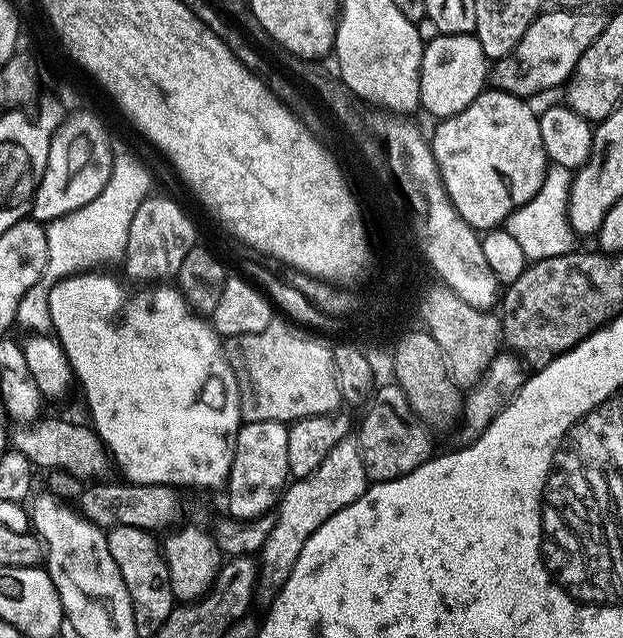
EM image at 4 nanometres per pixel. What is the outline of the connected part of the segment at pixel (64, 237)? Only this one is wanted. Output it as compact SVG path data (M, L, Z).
M125 154L114 157L113 171L107 180L107 184L103 188L103 192L99 192L99 196L95 196L95 200L91 200L91 204L83 204L83 208L79 208L75 212L71 212L62 218L56 218L55 221L45 226L45 235L47 236L47 252L49 259L45 265L45 275L31 287L27 292L27 296L23 296L23 300L19 300L16 321L25 325L29 332L45 332L51 327L51 316L49 315L49 290L51 287L60 282L62 278L68 278L71 274L80 274L82 272L92 271L94 268L101 268L104 262L113 262L124 259L125 245L127 244L127 236L131 228L131 220L135 220L135 212L139 212L139 204L143 204L143 200L150 197L149 190L149 170L137 158Z

